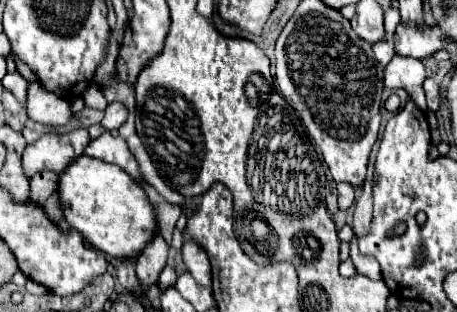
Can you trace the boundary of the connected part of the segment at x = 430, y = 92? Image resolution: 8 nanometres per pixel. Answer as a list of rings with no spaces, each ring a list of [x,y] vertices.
[[[428,77],[428,81],[424,81],[424,91],[426,91],[426,101],[428,101],[428,111],[438,111],[440,107],[440,85]]]

